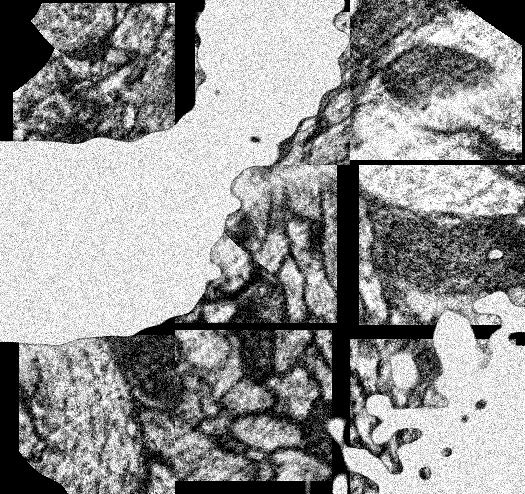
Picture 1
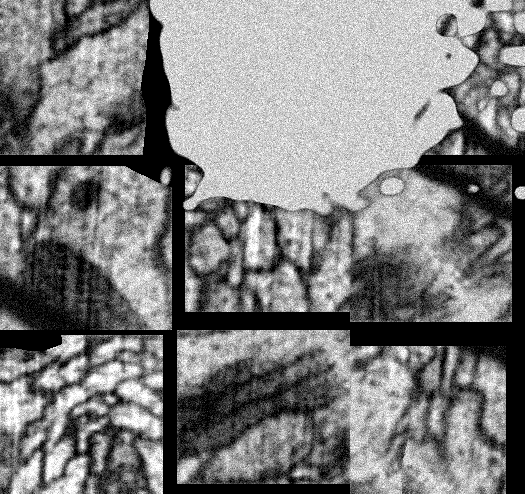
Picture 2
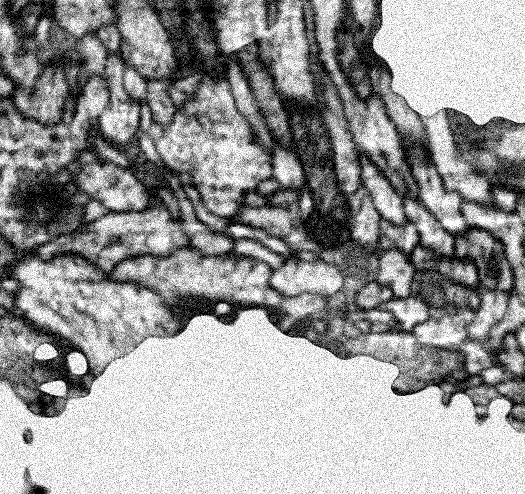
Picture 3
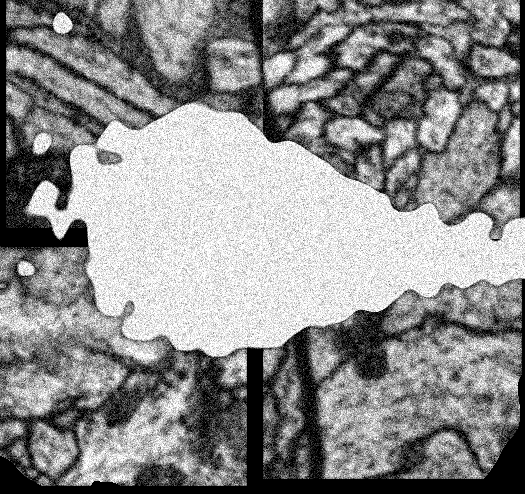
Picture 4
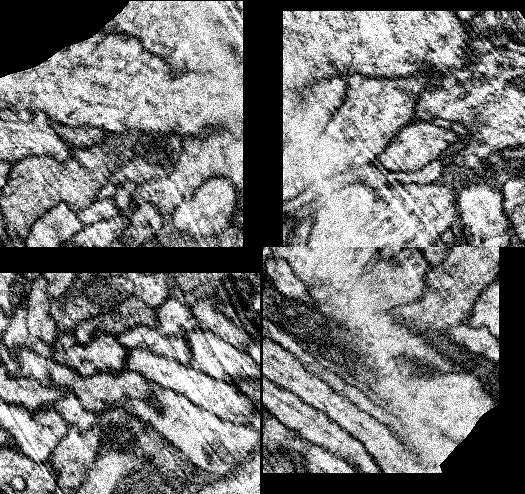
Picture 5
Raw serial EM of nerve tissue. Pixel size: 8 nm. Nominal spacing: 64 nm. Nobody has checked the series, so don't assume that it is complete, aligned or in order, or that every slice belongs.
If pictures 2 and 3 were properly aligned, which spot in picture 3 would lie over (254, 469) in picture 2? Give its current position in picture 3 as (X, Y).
(121, 6)

